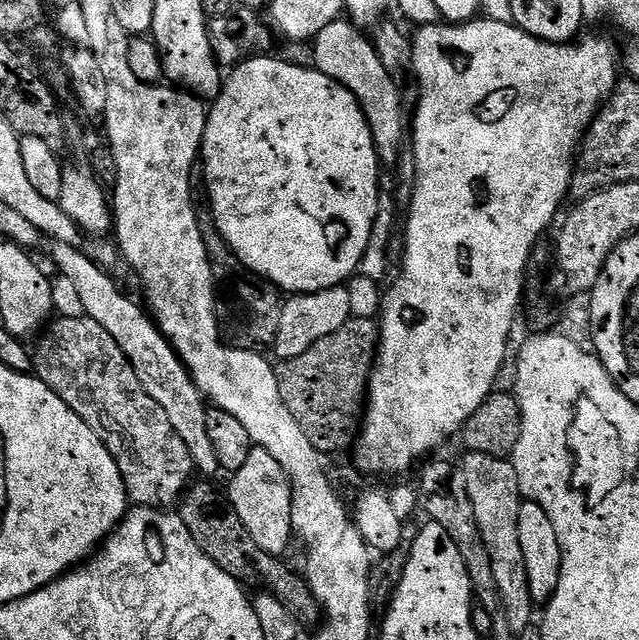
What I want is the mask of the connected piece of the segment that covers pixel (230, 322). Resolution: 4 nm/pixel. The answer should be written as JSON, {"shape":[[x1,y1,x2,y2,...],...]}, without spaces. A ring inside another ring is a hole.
{"shape":[[191,189,190,195,192,196,192,208,196,212,196,220,200,228,200,236,204,240,204,248,208,252,212,276,220,291,220,301,217,303,216,309,218,311,218,325,225,341,238,350,262,352,265,351,265,346,266,349,273,347,276,332,280,332,283,295,272,283,265,280,259,281,234,255,232,248,218,231,218,225,214,219,214,213,210,211,205,189]]}

